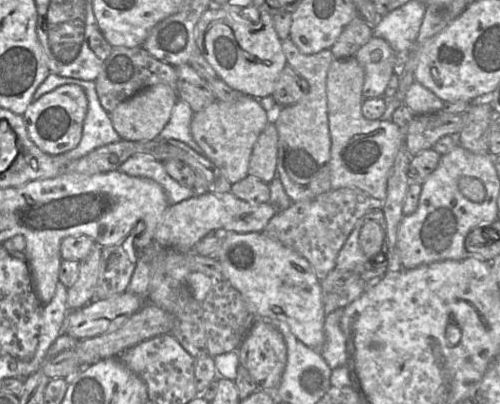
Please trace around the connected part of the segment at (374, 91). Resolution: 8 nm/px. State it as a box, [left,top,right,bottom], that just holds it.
[354,36,397,99]

